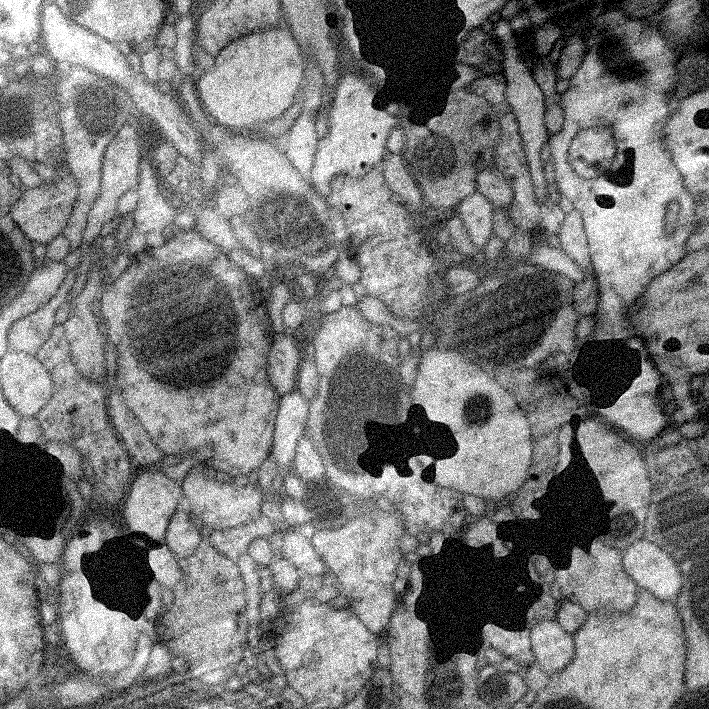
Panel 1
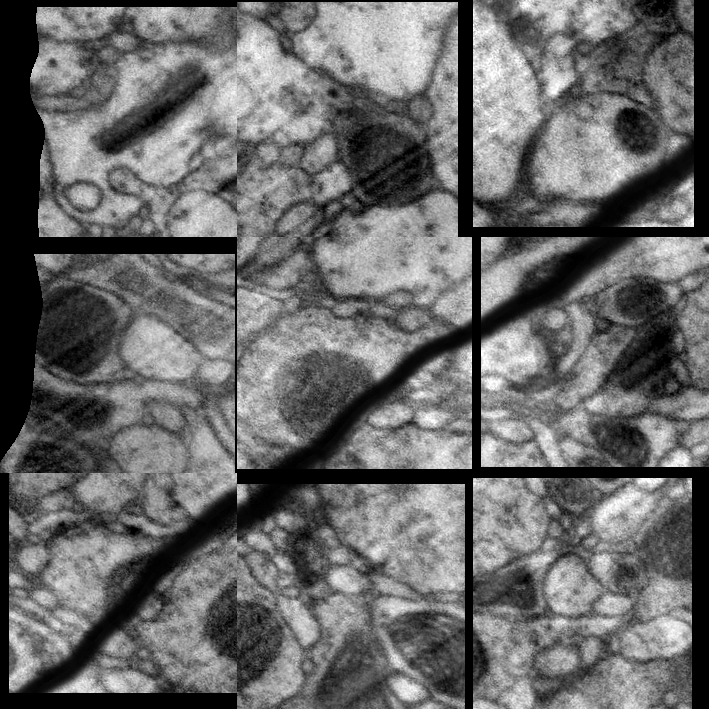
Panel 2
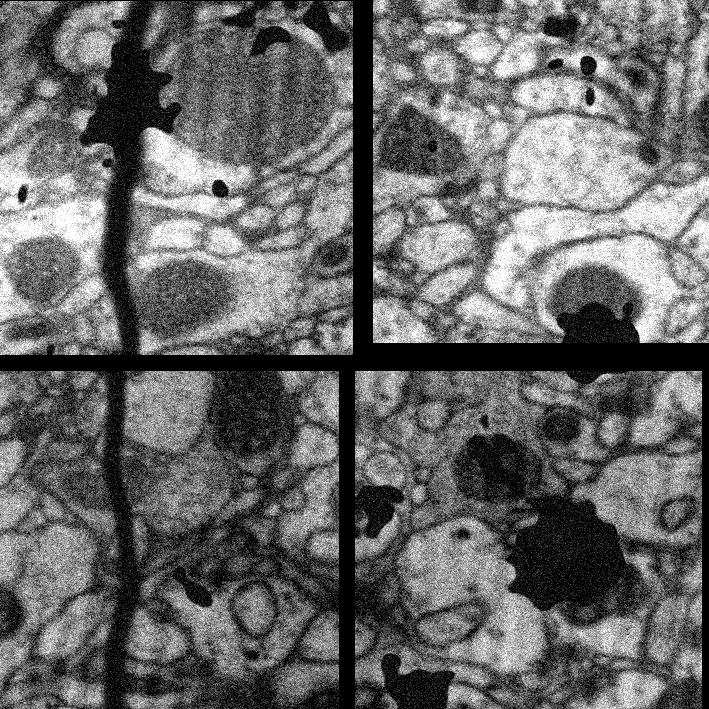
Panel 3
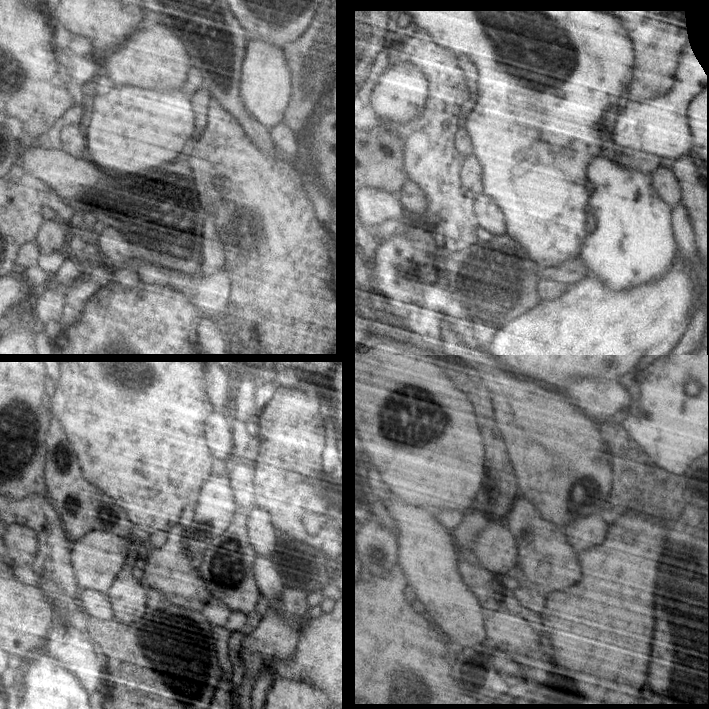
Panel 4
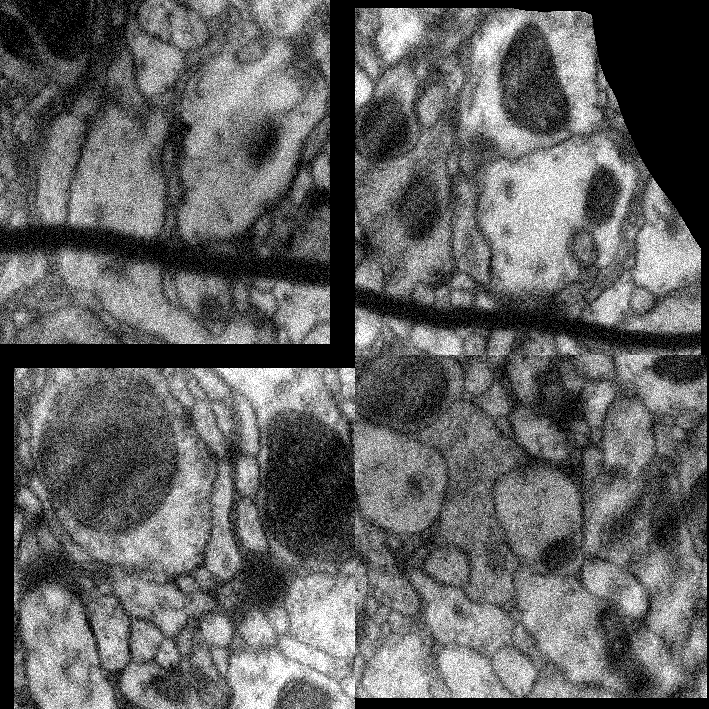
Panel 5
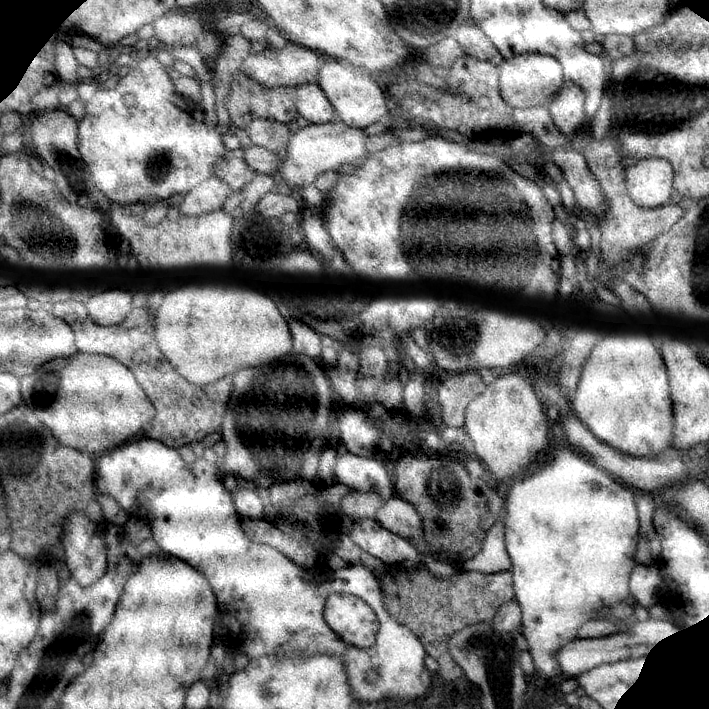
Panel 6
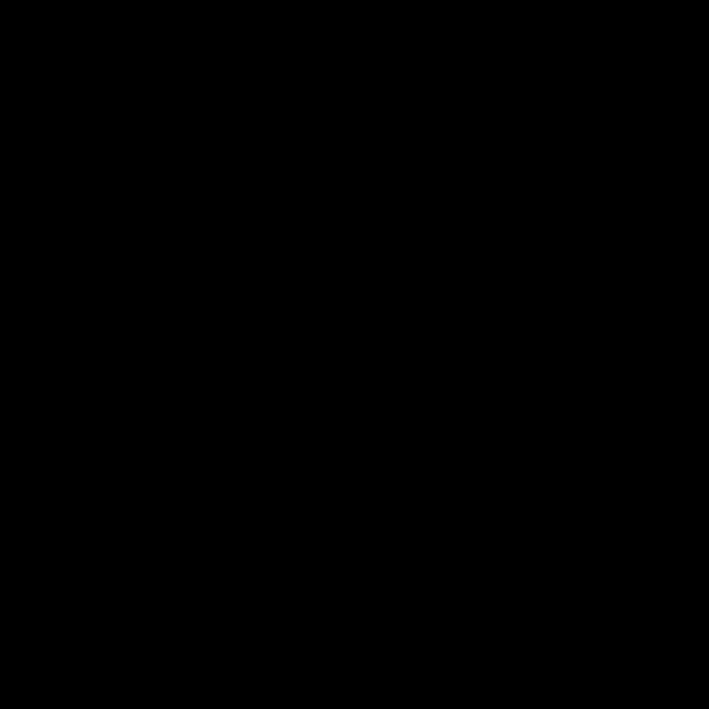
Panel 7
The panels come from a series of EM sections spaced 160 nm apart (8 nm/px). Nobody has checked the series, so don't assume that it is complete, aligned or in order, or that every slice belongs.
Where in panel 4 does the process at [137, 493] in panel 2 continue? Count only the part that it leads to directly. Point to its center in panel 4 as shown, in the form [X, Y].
[106, 18]

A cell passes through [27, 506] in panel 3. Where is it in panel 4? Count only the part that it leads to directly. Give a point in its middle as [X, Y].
[511, 635]

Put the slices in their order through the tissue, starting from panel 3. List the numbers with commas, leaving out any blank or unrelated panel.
3, 5, 6, 1, 4, 2

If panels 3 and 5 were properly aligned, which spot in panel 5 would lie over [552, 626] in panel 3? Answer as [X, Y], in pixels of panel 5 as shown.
[569, 139]

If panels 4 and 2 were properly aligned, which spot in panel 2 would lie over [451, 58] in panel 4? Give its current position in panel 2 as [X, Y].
[189, 175]

